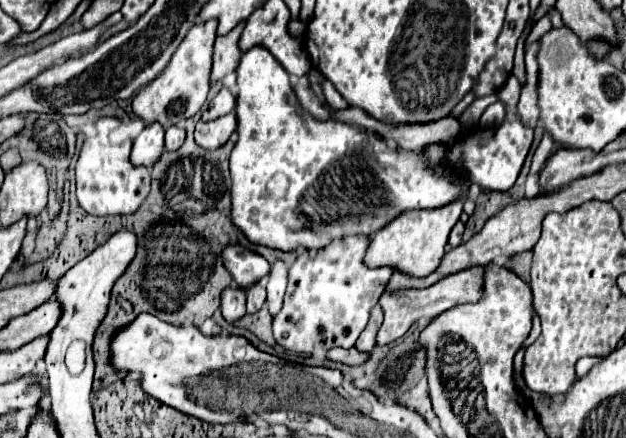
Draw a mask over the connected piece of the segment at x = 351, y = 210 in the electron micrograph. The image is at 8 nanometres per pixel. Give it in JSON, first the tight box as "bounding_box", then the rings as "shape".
{"bounding_box":[230,47,534,251],"shape":[[[252,47],[240,57],[236,69],[238,75],[238,141],[230,153],[230,177],[232,177],[232,221],[254,245],[264,245],[278,251],[318,251],[342,235],[374,235],[390,219],[412,209],[438,209],[456,199],[462,199],[470,185],[478,185],[482,191],[508,191],[530,151],[534,131],[518,119],[518,95],[520,83],[514,75],[506,79],[498,101],[506,107],[506,117],[498,127],[476,127],[470,133],[460,135],[446,151],[448,165],[440,171],[430,171],[426,159],[418,151],[392,149],[384,139],[366,133],[358,125],[342,121],[318,121],[310,113],[300,111],[298,97],[288,81],[288,73],[264,47]]]}

